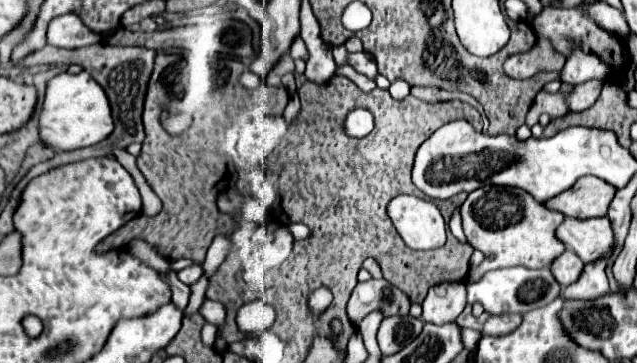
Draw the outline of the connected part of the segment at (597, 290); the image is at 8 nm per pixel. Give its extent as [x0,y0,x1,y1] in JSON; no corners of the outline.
[561,260,611,300]

